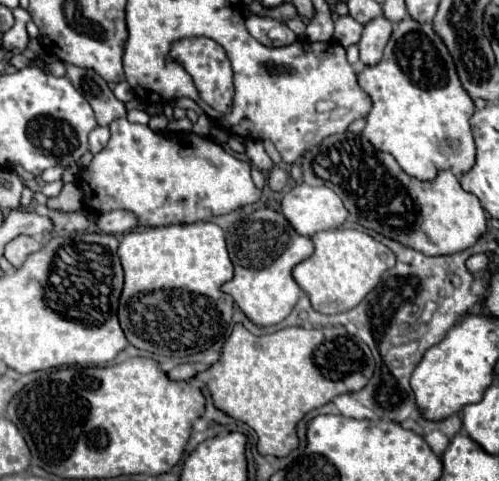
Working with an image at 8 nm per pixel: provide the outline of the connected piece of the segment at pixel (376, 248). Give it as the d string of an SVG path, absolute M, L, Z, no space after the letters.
M337 227L319 231L311 237L311 241L315 245L315 253L293 269L293 277L297 285L309 295L313 309L319 313L335 315L357 307L377 285L381 275L395 265L393 251L387 245L357 229Z

